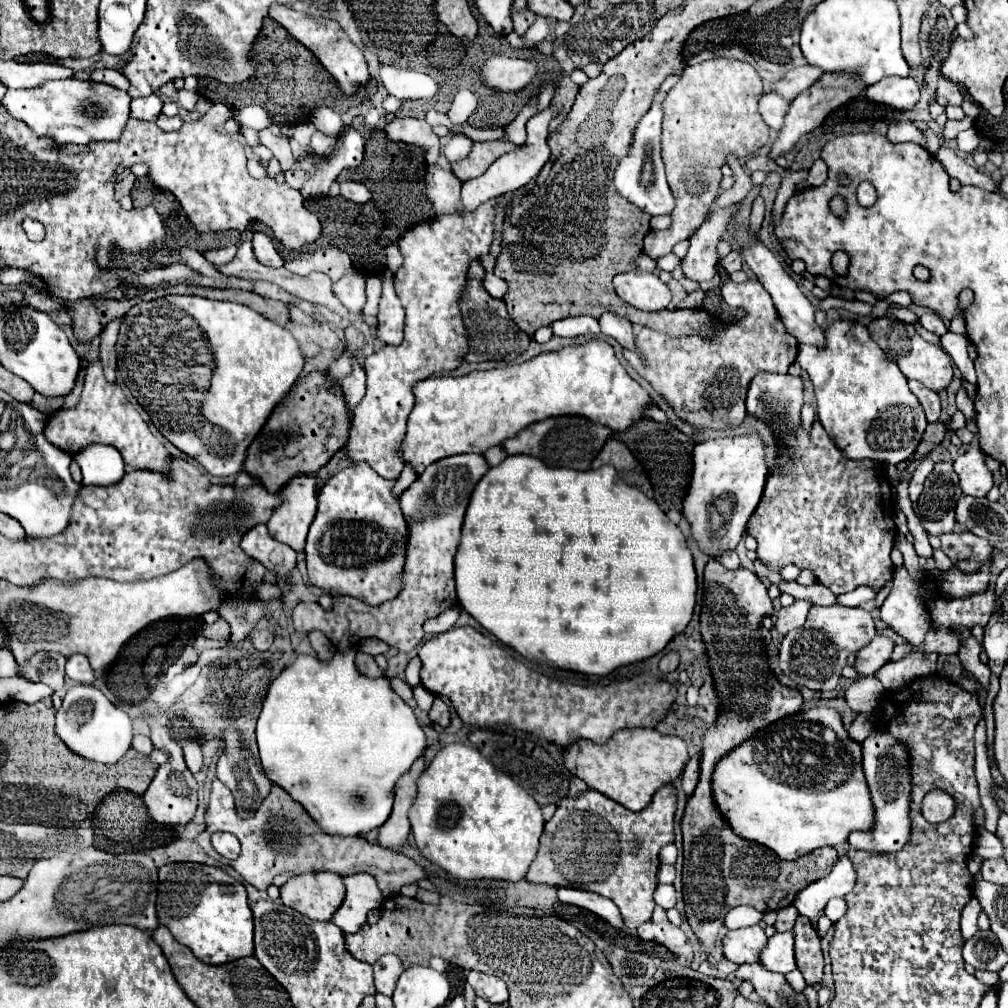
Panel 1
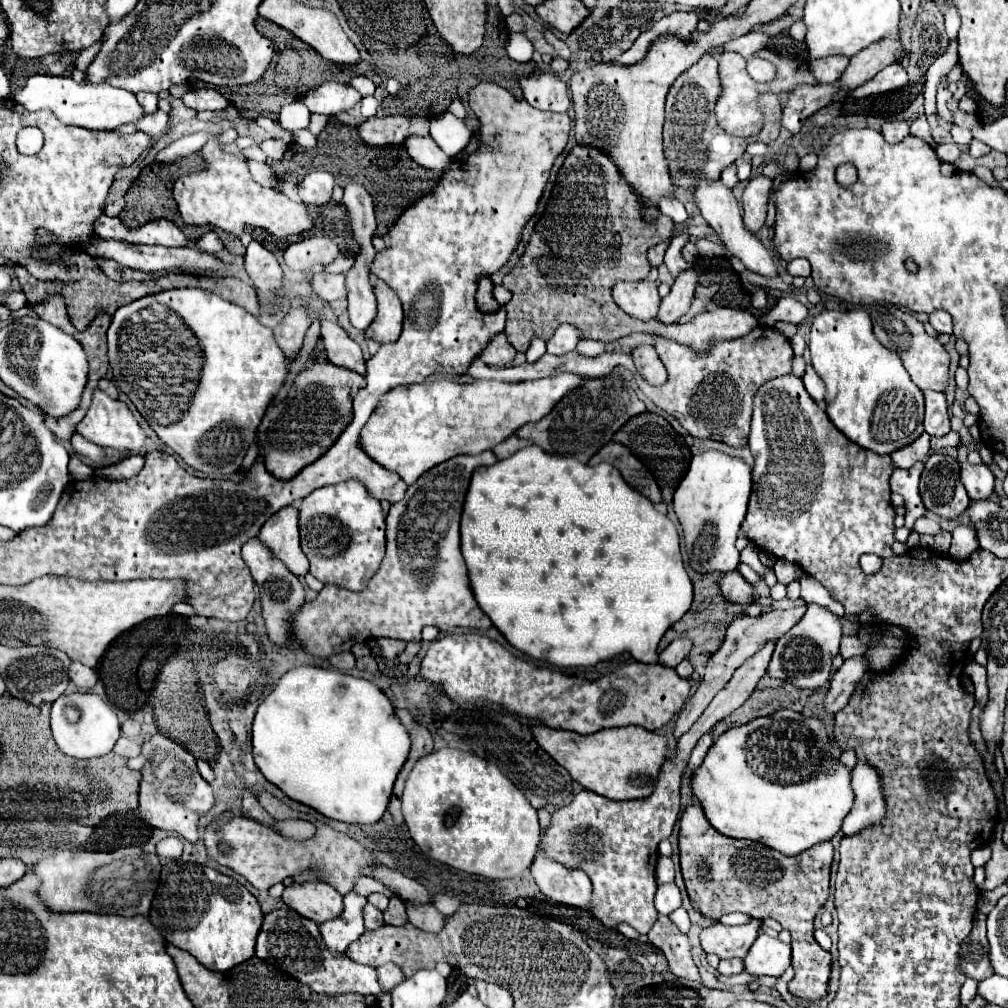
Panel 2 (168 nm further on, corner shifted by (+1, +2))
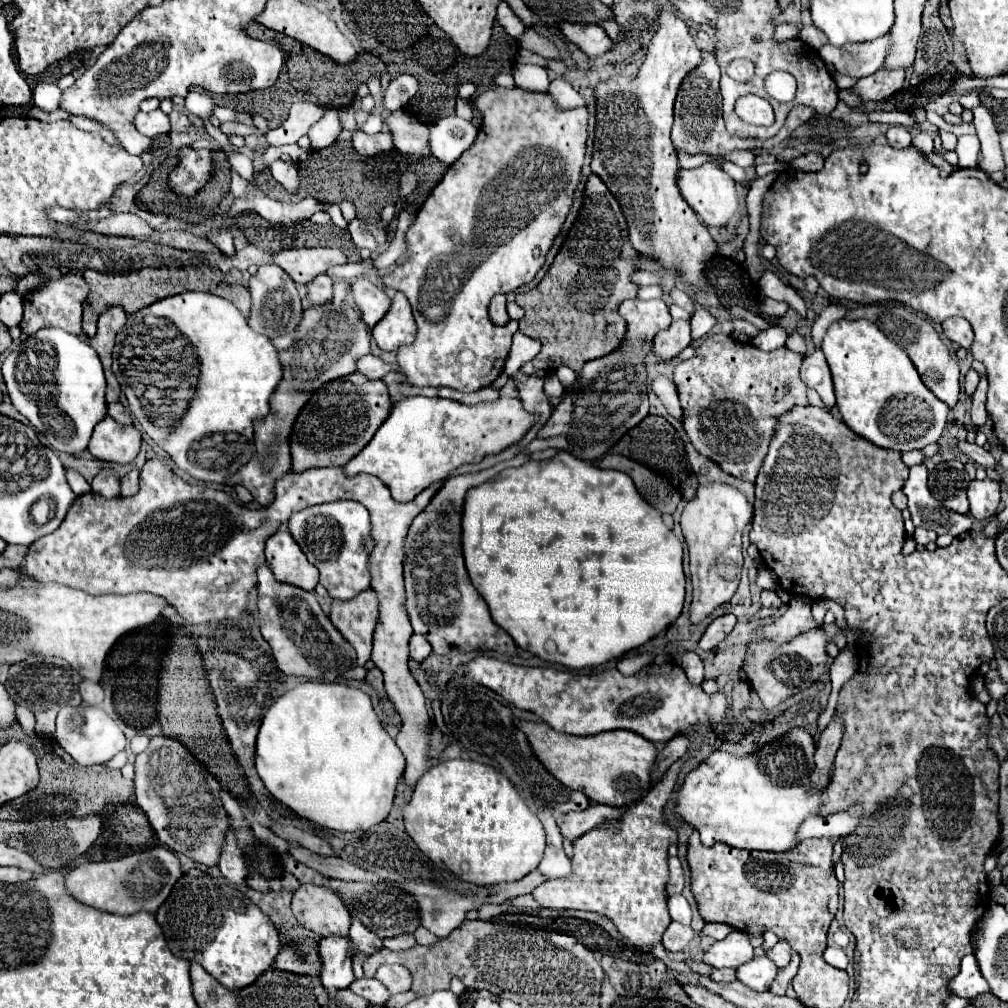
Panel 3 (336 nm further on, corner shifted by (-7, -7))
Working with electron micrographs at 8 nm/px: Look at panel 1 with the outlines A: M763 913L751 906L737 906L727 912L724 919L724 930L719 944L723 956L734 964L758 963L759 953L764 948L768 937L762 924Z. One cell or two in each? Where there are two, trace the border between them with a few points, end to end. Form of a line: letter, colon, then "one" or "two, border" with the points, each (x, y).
A: two, border (761, 924), (754, 923), (725, 931)

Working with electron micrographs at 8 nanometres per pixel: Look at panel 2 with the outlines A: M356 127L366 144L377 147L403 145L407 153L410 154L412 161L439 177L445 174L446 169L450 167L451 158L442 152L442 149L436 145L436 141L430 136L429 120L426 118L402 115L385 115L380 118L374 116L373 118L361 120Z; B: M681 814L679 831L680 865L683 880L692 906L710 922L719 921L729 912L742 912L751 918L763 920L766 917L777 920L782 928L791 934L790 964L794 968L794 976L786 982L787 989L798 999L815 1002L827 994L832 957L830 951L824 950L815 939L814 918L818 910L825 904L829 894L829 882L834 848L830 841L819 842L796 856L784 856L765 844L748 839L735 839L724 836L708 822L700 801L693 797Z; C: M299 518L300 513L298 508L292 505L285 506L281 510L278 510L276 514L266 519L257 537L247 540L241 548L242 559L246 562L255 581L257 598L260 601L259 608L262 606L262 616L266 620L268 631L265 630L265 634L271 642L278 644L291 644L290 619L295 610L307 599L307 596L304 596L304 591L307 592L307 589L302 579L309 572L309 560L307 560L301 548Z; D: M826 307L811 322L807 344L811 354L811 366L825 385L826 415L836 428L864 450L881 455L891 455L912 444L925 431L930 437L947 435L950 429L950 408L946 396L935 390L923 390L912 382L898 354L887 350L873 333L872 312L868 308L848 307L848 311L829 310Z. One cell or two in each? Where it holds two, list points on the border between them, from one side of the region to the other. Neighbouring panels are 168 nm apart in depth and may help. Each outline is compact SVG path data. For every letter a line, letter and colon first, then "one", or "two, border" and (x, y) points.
A: two, border (429, 136), (410, 136), (403, 144)
B: one
C: two, border (256, 537), (293, 573), (302, 578)
D: two, border (923, 391), (924, 414), (922, 424), (925, 430)

